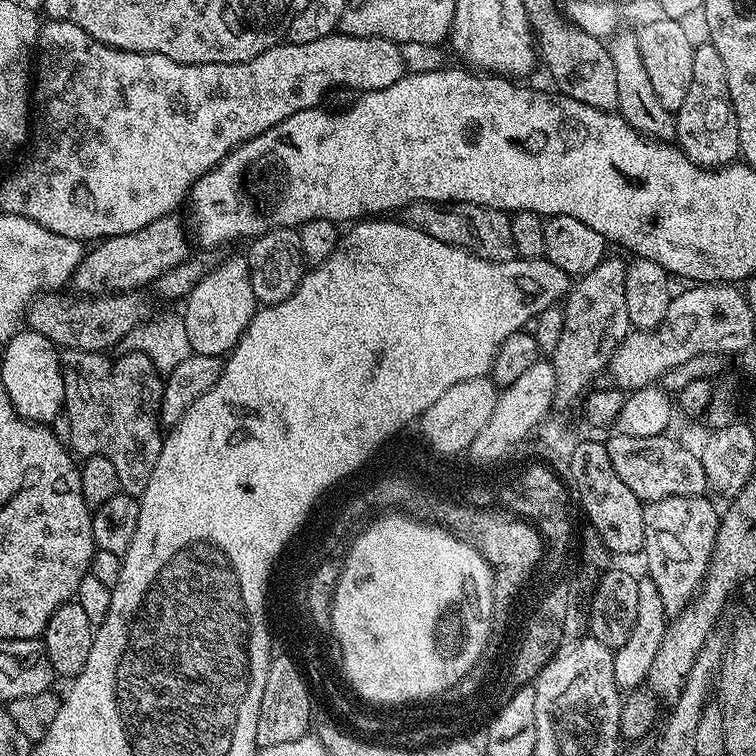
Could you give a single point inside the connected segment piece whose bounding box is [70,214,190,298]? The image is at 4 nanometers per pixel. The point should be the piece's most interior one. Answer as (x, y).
(128, 262)

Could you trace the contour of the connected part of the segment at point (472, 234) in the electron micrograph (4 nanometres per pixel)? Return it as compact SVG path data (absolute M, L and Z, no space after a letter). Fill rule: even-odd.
M420 200L407 209L407 219L418 230L430 234L438 242L465 248L472 255L490 262L506 262L517 259L514 233L510 231L511 215L496 208L483 208L477 204L435 204Z

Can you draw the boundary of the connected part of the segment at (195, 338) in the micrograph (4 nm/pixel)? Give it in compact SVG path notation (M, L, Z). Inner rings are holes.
M247 255L232 256L229 260L222 261L217 268L209 267L203 278L188 291L182 307L184 307L182 315L186 322L186 334L190 338L193 352L227 357L258 311L254 286L250 286Z

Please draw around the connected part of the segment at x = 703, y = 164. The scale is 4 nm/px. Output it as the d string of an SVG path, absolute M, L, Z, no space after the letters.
M710 42L697 43L692 49L694 67L690 74L690 90L686 102L674 113L676 139L681 152L700 168L725 168L740 156L738 118L730 102L730 86L726 86L726 66Z

